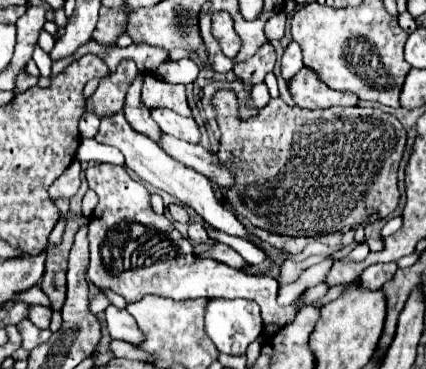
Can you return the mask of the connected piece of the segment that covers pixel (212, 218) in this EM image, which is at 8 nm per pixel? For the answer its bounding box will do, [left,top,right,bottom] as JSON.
[95,110,251,240]

